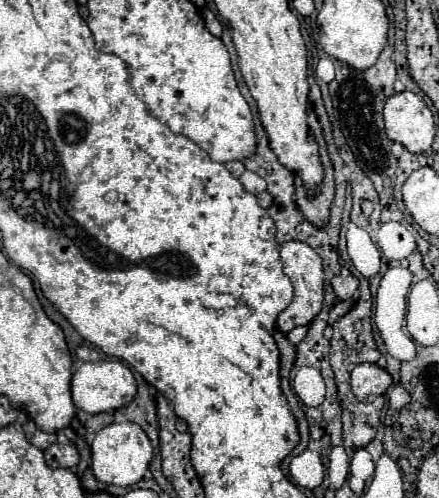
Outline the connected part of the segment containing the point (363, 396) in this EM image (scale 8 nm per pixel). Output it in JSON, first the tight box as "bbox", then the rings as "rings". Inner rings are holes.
{"bbox":[351,363,391,403],"rings":[[[361,363],[351,371],[351,389],[361,403],[373,403],[391,385],[391,375],[373,363]]]}

